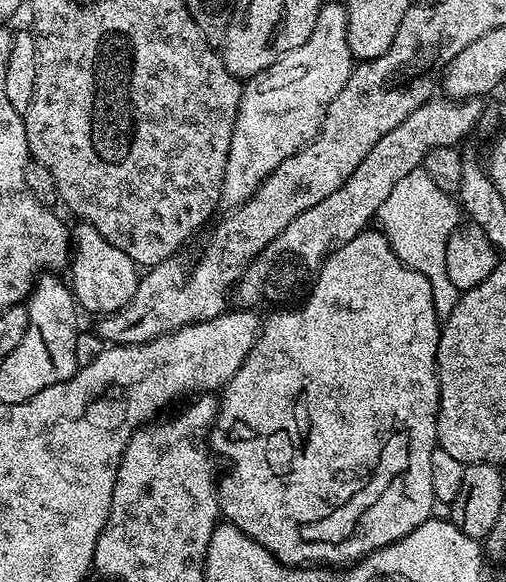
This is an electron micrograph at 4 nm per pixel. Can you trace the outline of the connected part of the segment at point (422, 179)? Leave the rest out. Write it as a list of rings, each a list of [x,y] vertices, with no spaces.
[[[425,170],[410,171],[386,196],[378,215],[379,229],[392,243],[392,250],[406,266],[422,272],[430,280],[434,292],[436,313],[447,316],[459,300],[461,291],[456,290],[446,274],[446,242],[462,221],[462,210],[453,195],[442,192]]]

